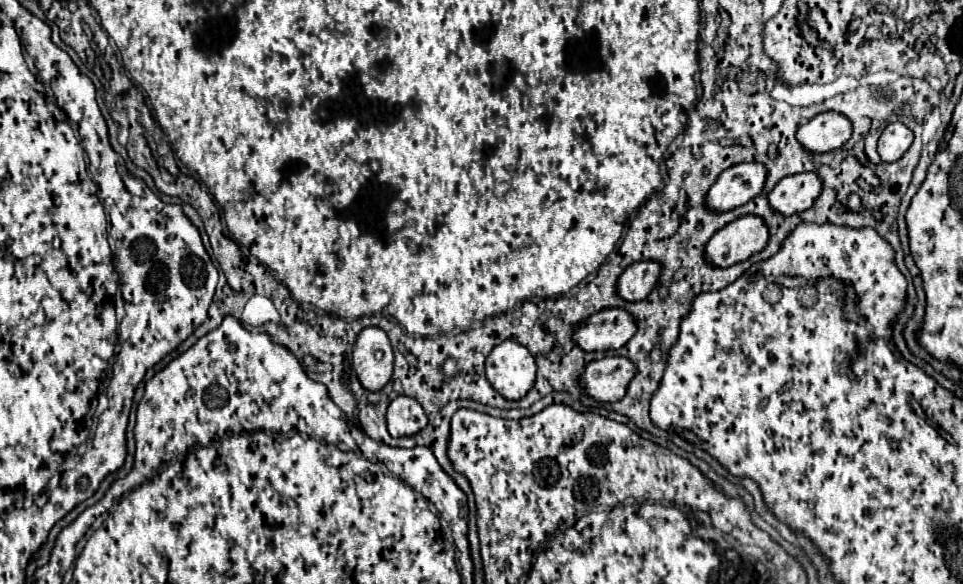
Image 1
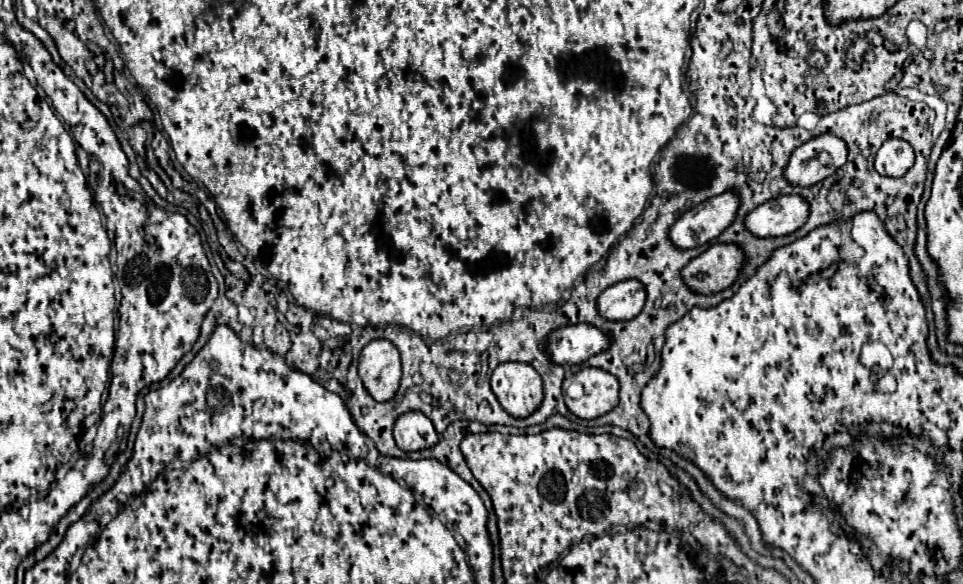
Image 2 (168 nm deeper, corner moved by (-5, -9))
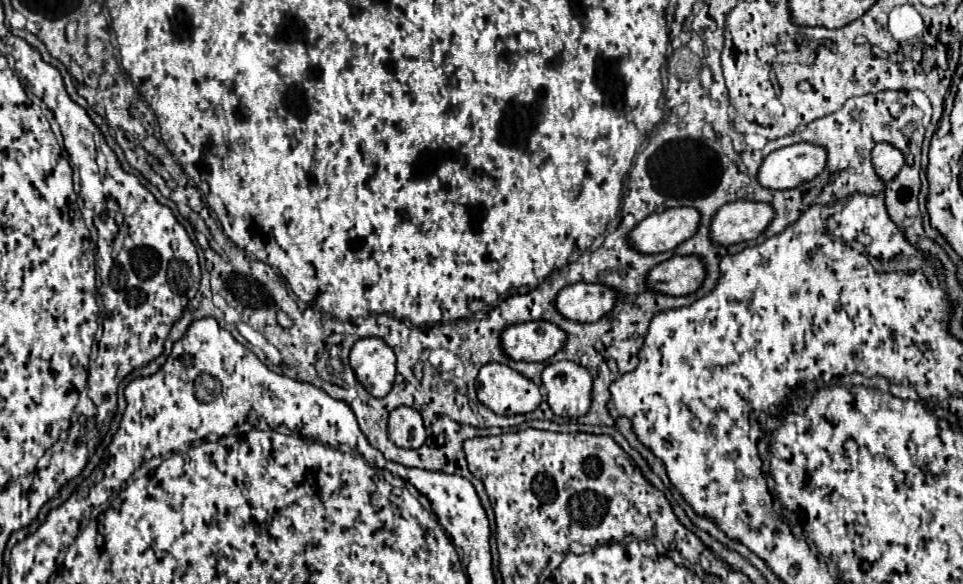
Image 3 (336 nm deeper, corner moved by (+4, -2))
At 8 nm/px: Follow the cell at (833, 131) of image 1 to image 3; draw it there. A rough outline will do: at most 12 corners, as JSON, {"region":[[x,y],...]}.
{"region":[[807,142],[771,152],[757,172],[769,190],[797,188],[825,168]]}

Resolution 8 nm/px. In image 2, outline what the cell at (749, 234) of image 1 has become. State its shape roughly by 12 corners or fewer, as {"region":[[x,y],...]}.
{"region":[[714,243],[682,269],[692,291],[730,287],[744,251]]}

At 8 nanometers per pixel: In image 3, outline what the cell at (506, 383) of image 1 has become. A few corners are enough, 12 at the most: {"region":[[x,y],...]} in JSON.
{"region":[[495,362],[479,370],[479,402],[501,416],[543,400],[529,378]]}

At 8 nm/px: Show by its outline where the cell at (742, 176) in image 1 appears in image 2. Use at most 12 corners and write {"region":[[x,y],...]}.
{"region":[[724,191],[670,229],[680,249],[716,239],[740,209],[740,195]]}

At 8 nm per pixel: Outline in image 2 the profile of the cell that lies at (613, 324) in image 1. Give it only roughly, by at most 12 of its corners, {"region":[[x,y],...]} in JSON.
{"region":[[588,323],[548,337],[558,365],[582,365],[606,351],[612,337]]}

